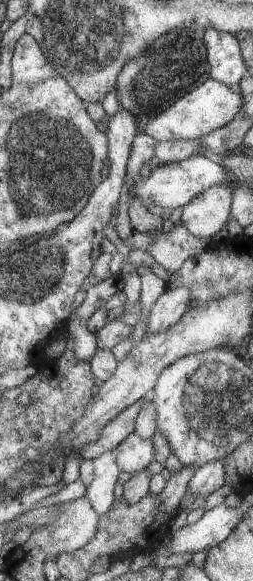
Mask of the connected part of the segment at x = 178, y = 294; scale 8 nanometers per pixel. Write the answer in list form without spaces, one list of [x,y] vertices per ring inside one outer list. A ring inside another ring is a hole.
[[[177,287],[165,290],[154,302],[147,319],[147,335],[171,328],[187,312],[190,302],[189,289]]]

